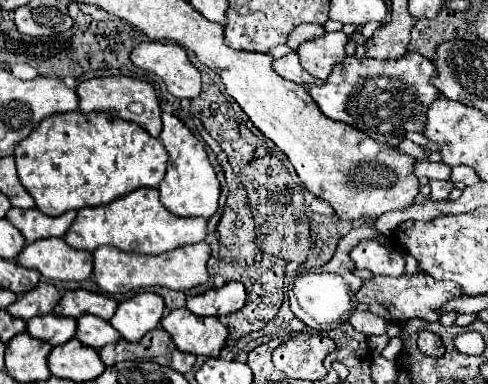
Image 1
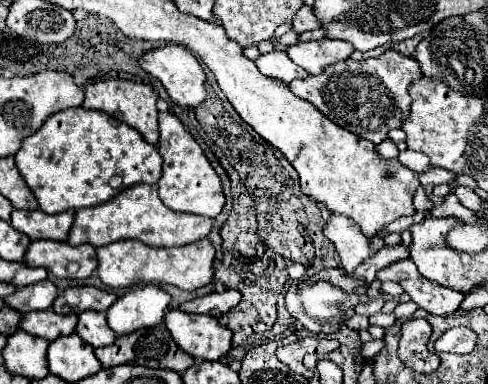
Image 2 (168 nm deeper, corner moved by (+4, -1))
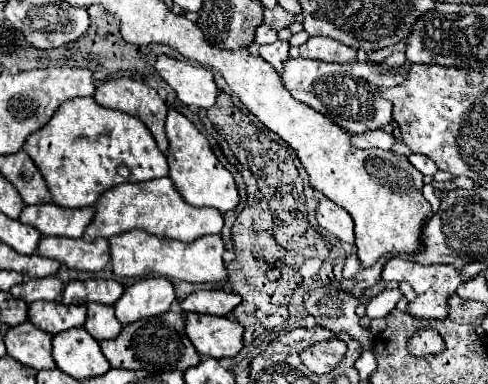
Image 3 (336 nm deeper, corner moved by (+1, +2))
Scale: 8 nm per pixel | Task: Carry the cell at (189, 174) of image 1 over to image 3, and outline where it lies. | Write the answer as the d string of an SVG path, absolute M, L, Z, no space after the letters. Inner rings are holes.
M168 111L166 117L166 135L170 141L168 147L168 167L170 167L170 179L174 181L176 189L184 197L186 203L194 207L214 207L220 213L226 213L234 209L240 201L236 181L228 169L222 167L222 163L212 153L206 137L178 111Z

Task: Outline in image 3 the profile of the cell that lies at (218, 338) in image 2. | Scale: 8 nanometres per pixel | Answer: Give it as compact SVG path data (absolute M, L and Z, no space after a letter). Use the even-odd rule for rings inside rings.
M186 313L186 335L204 357L236 357L242 349L244 327L228 317Z

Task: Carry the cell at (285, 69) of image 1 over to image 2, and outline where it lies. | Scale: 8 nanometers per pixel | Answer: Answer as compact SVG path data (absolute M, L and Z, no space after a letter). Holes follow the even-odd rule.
M273 50L273 52L267 52L267 54L261 54L257 60L255 60L257 68L269 76L269 78L277 78L285 84L291 84L293 80L297 78L307 78L309 74L297 66L285 52L281 50Z

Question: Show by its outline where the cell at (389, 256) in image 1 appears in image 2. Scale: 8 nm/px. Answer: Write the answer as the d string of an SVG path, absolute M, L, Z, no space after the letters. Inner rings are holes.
M331 214L331 220L325 224L323 234L335 244L339 258L341 258L341 266L349 274L365 258L369 258L371 254L377 252L373 242L367 236L363 236L359 226L355 226L355 222L351 222L351 218L347 218L347 216Z

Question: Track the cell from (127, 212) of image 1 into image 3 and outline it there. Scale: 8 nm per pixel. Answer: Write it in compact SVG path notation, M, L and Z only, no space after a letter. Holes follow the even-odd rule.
M168 177L144 181L144 183L116 185L110 191L106 191L94 207L96 207L96 215L82 235L84 241L94 241L96 237L112 237L118 233L126 233L130 229L146 229L148 233L154 233L158 237L172 237L188 243L210 233L220 233L224 223L220 211L208 207L198 209L188 205L178 193L178 189L174 187L172 179Z

